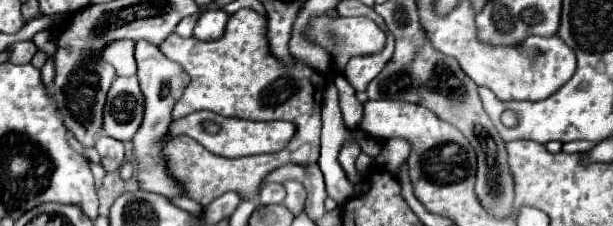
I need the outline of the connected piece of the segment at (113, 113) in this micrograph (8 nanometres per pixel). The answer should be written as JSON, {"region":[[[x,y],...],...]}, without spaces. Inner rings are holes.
{"region":[[[117,76],[103,110],[103,132],[115,140],[131,140],[143,120],[143,96],[137,76]]]}

